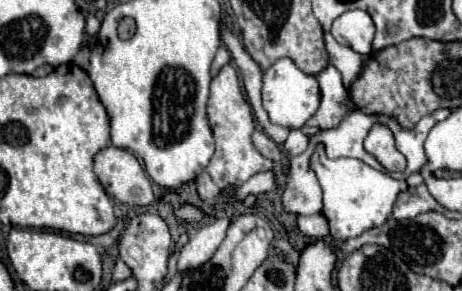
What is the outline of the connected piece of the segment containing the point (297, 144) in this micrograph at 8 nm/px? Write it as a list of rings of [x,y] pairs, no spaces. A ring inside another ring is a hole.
[[[290,130],[290,136],[288,136],[288,140],[284,142],[286,152],[288,152],[290,156],[296,156],[296,154],[304,152],[306,146],[308,146],[308,136],[302,134],[300,130]]]

